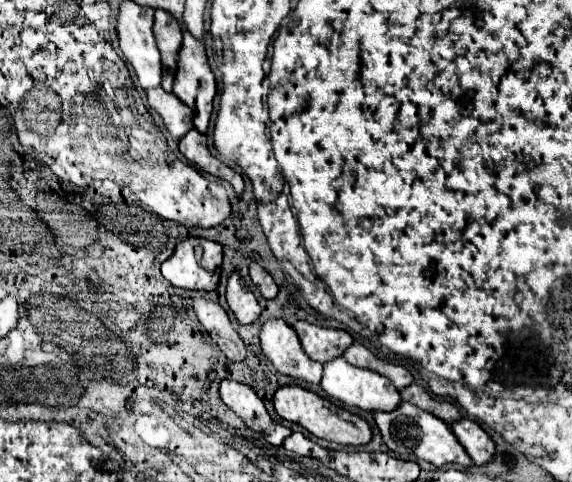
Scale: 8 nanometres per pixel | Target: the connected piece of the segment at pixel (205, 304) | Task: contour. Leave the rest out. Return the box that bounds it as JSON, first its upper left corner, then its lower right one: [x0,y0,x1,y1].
[194,297,246,361]

